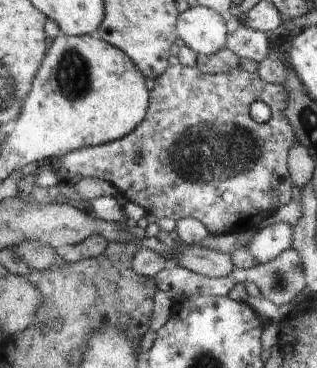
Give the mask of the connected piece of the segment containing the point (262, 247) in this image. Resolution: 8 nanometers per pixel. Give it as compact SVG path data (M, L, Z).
M279 221L255 231L247 249L254 256L256 265L264 264L292 247L292 240L292 225Z

